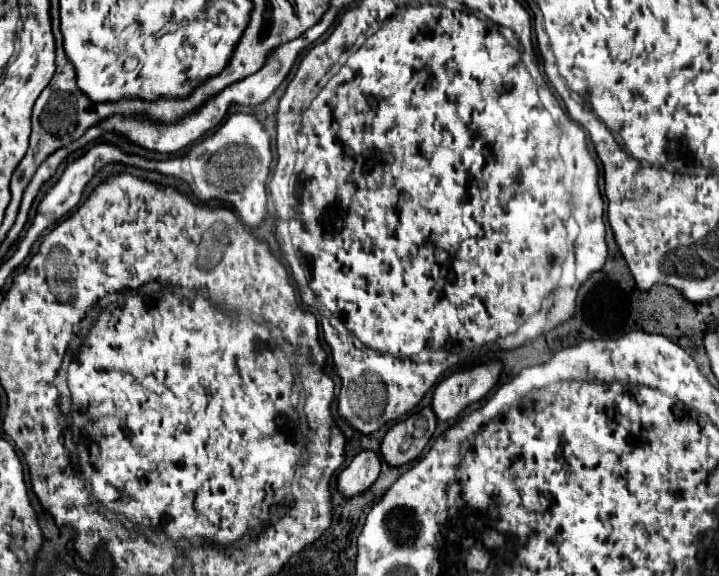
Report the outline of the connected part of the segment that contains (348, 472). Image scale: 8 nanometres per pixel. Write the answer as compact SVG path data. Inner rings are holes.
M360 452L354 460L338 474L336 486L344 498L358 496L366 492L380 472L380 458L374 452Z

